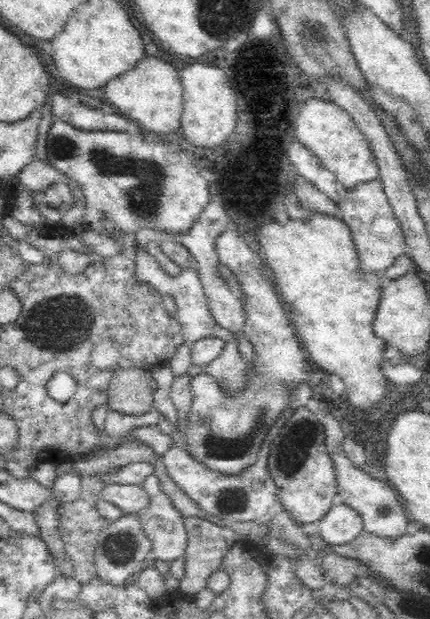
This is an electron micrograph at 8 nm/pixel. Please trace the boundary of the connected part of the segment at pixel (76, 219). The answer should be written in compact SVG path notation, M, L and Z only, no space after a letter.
M36 158L30 164L26 164L16 178L24 186L24 190L42 190L42 192L46 192L46 188L50 184L66 180L66 184L72 188L72 194L74 194L76 202L72 204L72 208L66 214L62 214L62 222L60 224L64 224L68 228L82 226L82 216L86 212L86 196L84 196L84 190L80 188L80 184L78 184L78 180L72 180L66 174L56 172L52 166L40 162L40 158Z

